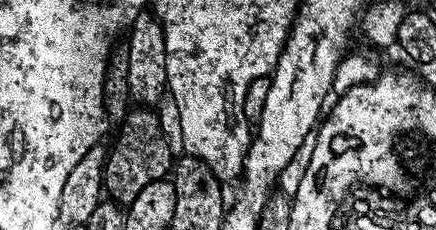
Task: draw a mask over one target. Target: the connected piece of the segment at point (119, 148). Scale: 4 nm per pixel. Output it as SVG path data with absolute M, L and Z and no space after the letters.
M150 109L134 110L121 120L119 127L122 128L118 131L118 140L115 141L114 148L109 148L106 157L104 191L119 205L128 205L136 201L136 193L140 193L144 185L152 185L152 181L167 178L172 167L168 141L164 141L164 133L160 129L157 114Z

